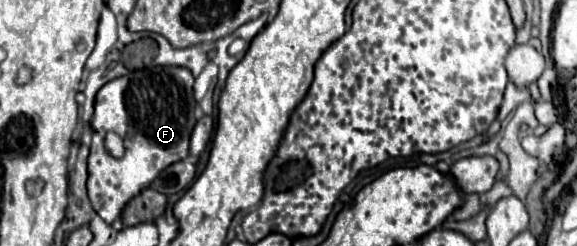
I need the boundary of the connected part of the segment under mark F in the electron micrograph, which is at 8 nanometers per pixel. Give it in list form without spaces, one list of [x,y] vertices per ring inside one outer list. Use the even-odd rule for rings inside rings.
[[[152,67],[130,71],[102,85],[96,93],[92,127],[92,145],[88,155],[88,197],[94,211],[114,223],[122,213],[122,203],[148,187],[170,163],[188,157],[190,131],[194,129],[194,75],[186,67]],[[114,131],[124,141],[124,157],[116,159],[104,153],[104,133]]]

